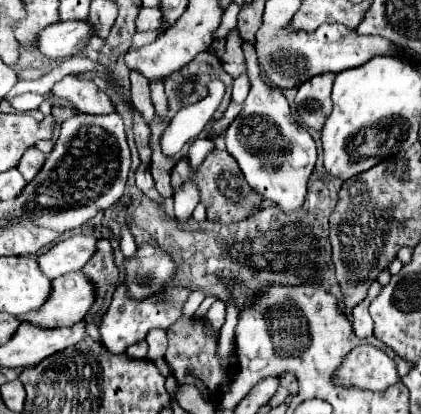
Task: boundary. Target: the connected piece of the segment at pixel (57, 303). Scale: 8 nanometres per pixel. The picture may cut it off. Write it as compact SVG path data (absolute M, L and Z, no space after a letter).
M76 271L54 279L50 299L46 299L46 303L38 307L38 311L30 311L30 315L16 315L16 319L20 323L34 323L36 327L70 327L84 319L92 303L94 303L94 287L82 271Z

